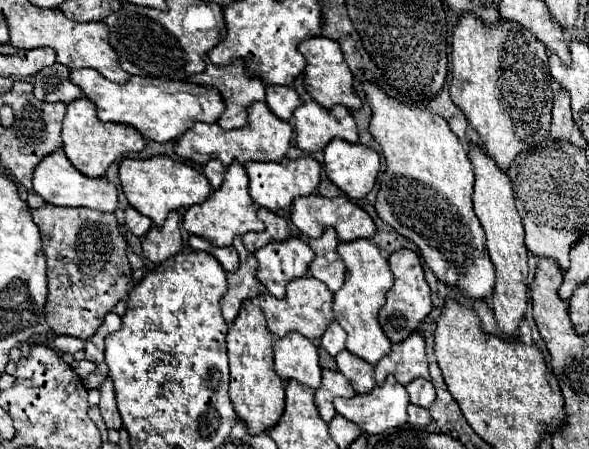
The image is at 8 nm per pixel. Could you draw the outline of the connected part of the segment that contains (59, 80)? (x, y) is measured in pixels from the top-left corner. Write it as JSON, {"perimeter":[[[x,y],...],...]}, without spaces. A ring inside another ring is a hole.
{"perimeter":[[[53,63],[41,69],[33,79],[33,87],[35,87],[33,91],[35,97],[49,103],[55,103],[55,101],[71,103],[83,97],[83,91],[69,77],[69,67],[61,63]]]}

